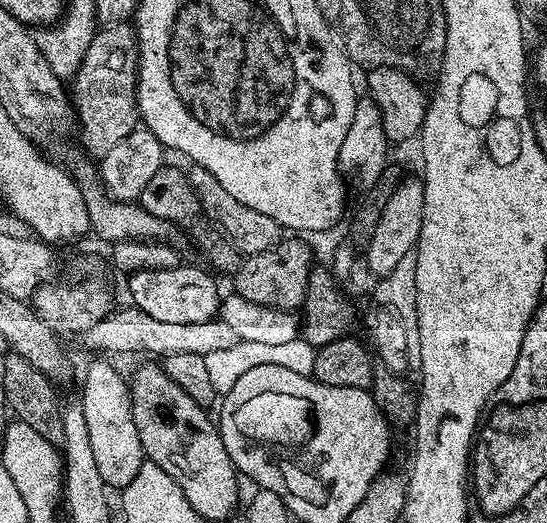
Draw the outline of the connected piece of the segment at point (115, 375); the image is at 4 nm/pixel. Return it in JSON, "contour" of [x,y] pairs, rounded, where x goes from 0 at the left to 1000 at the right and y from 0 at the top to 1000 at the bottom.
{"contour":[[[172,690],[154,717],[146,776],[157,801],[174,883],[192,927],[205,935],[234,931],[267,881],[258,836],[245,813],[236,730],[225,725],[205,696]]]}

